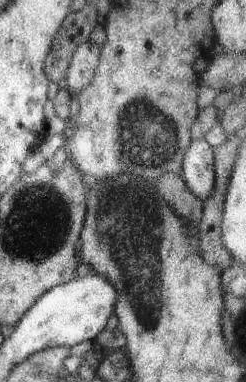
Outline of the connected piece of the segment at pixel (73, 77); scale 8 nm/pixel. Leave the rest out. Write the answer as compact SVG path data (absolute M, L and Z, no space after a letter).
M90 39L84 40L76 47L67 68L67 90L70 94L79 92L88 85L88 81L92 81L100 52L101 48Z

